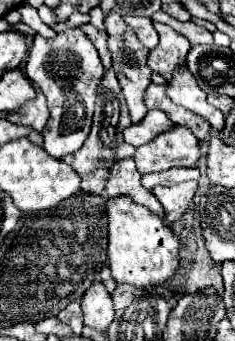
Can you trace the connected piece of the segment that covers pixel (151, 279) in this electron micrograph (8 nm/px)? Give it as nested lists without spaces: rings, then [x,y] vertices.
[[[126,196],[108,200],[108,262],[118,284],[132,284],[138,290],[154,290],[168,282],[180,264],[180,244],[160,216],[150,214],[140,204],[130,204]]]

